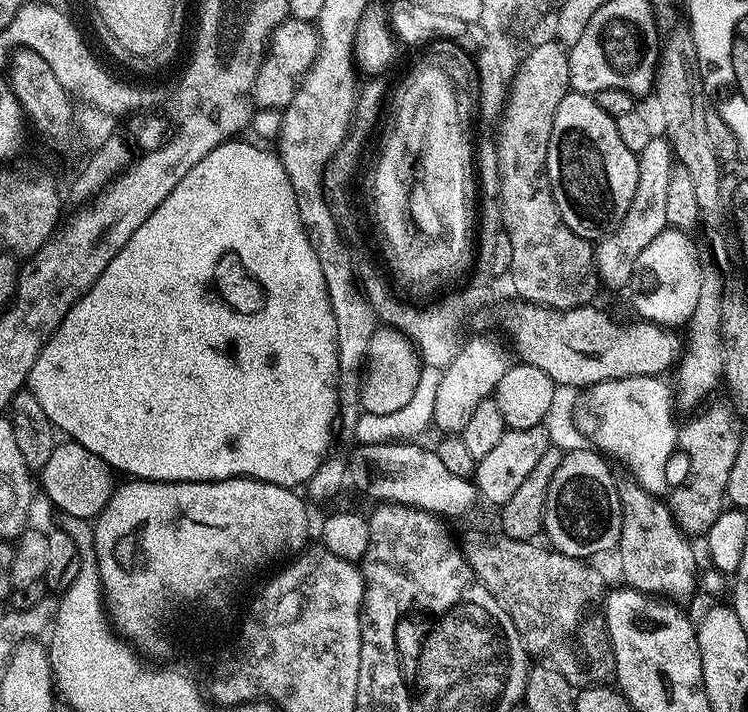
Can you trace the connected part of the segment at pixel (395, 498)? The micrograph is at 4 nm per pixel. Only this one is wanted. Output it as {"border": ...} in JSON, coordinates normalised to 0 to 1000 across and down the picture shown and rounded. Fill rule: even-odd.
{"border":[[[511,624],[485,628],[487,663],[492,670],[487,674],[487,685],[499,697],[499,704],[520,708],[541,708],[549,713],[561,713],[567,719],[579,721],[590,728],[599,725],[620,725],[639,704],[636,681],[627,670],[602,666],[596,654],[583,642],[582,633],[572,629],[548,629],[553,626],[515,626]]]}

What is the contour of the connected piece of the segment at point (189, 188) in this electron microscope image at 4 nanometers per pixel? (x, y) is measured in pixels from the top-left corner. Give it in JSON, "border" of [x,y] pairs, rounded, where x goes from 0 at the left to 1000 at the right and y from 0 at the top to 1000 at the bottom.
{"border":[[[326,194],[299,198],[286,211],[281,211],[281,216],[275,216],[275,222],[270,222],[270,228],[265,228],[265,233],[259,233],[259,239],[254,239],[254,244],[249,244],[249,250],[243,250],[243,256],[238,256],[238,261],[225,265],[222,278],[214,281],[211,295],[206,295],[206,301],[201,301],[201,306],[195,306],[195,312],[190,312],[190,317],[184,317],[184,323],[179,323],[174,340],[168,340],[168,346],[163,346],[163,351],[158,351],[158,357],[152,357],[147,374],[142,374],[142,379],[136,379],[136,385],[126,396],[126,402],[120,402],[118,412],[92,435],[88,447],[83,447],[83,452],[75,459],[70,473],[56,486],[53,503],[45,508],[43,515],[40,548],[45,553],[45,559],[51,559],[56,565],[56,576],[61,576],[61,587],[67,587],[76,608],[86,611],[87,607],[91,611],[87,614],[95,622],[115,626],[115,632],[120,632],[120,638],[131,638],[131,643],[142,647],[146,657],[156,664],[167,663],[167,670],[184,674],[314,674],[330,671],[394,687],[397,683],[410,681],[420,660],[425,660],[425,654],[433,647],[434,640],[440,639],[439,622],[444,618],[444,596],[447,601],[452,590],[449,537],[455,525],[452,520],[452,463],[447,458],[447,435],[441,430],[441,413],[436,413],[436,390],[430,386],[425,357],[420,357],[420,346],[414,340],[414,334],[404,317],[404,306],[398,301],[393,261],[388,261],[388,250],[377,233],[373,218],[368,212],[357,213],[356,209],[346,208],[346,205],[353,206],[346,201],[338,201],[330,202]]]}

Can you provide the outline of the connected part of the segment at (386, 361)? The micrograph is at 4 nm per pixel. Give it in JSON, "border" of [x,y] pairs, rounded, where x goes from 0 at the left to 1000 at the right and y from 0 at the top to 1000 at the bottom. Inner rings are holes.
{"border":[[[507,459],[492,487],[481,542],[481,567],[487,579],[521,581],[540,573],[559,541],[564,507],[551,480],[521,459]]]}

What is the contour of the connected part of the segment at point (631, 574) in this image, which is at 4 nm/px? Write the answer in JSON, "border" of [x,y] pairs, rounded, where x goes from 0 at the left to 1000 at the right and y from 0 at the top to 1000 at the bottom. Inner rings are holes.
{"border":[[[840,666],[825,673],[824,687],[826,705],[832,705],[832,750],[826,777],[833,819],[856,831],[884,834],[890,840],[920,837],[925,830],[929,833],[933,826],[930,781],[913,753],[916,749],[897,712],[884,698],[869,694]]]}

